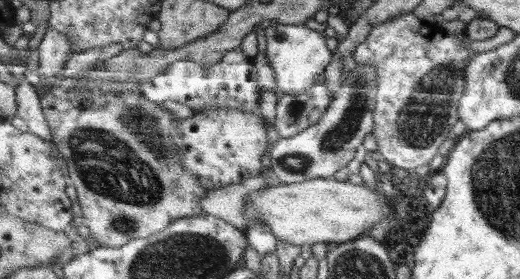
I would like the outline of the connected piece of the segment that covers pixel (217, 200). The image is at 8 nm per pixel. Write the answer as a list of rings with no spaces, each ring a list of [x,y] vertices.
[[[253,176],[253,180],[233,184],[229,187],[207,192],[207,196],[200,202],[203,213],[209,213],[228,221],[239,229],[248,239],[248,230],[245,230],[245,201],[253,192],[267,188],[263,176]]]

